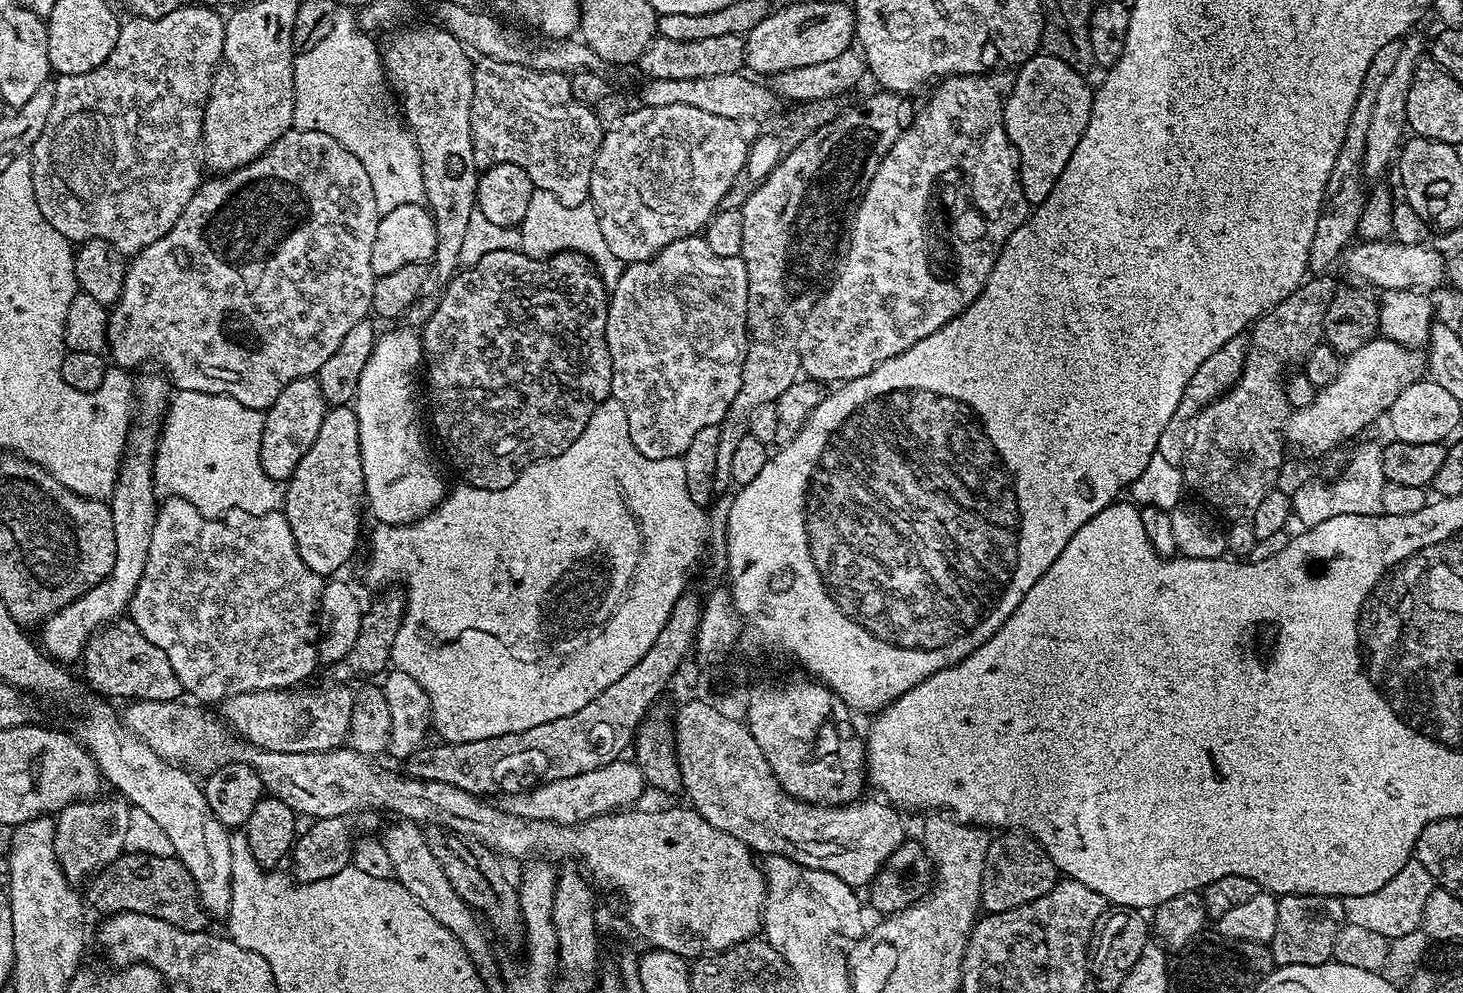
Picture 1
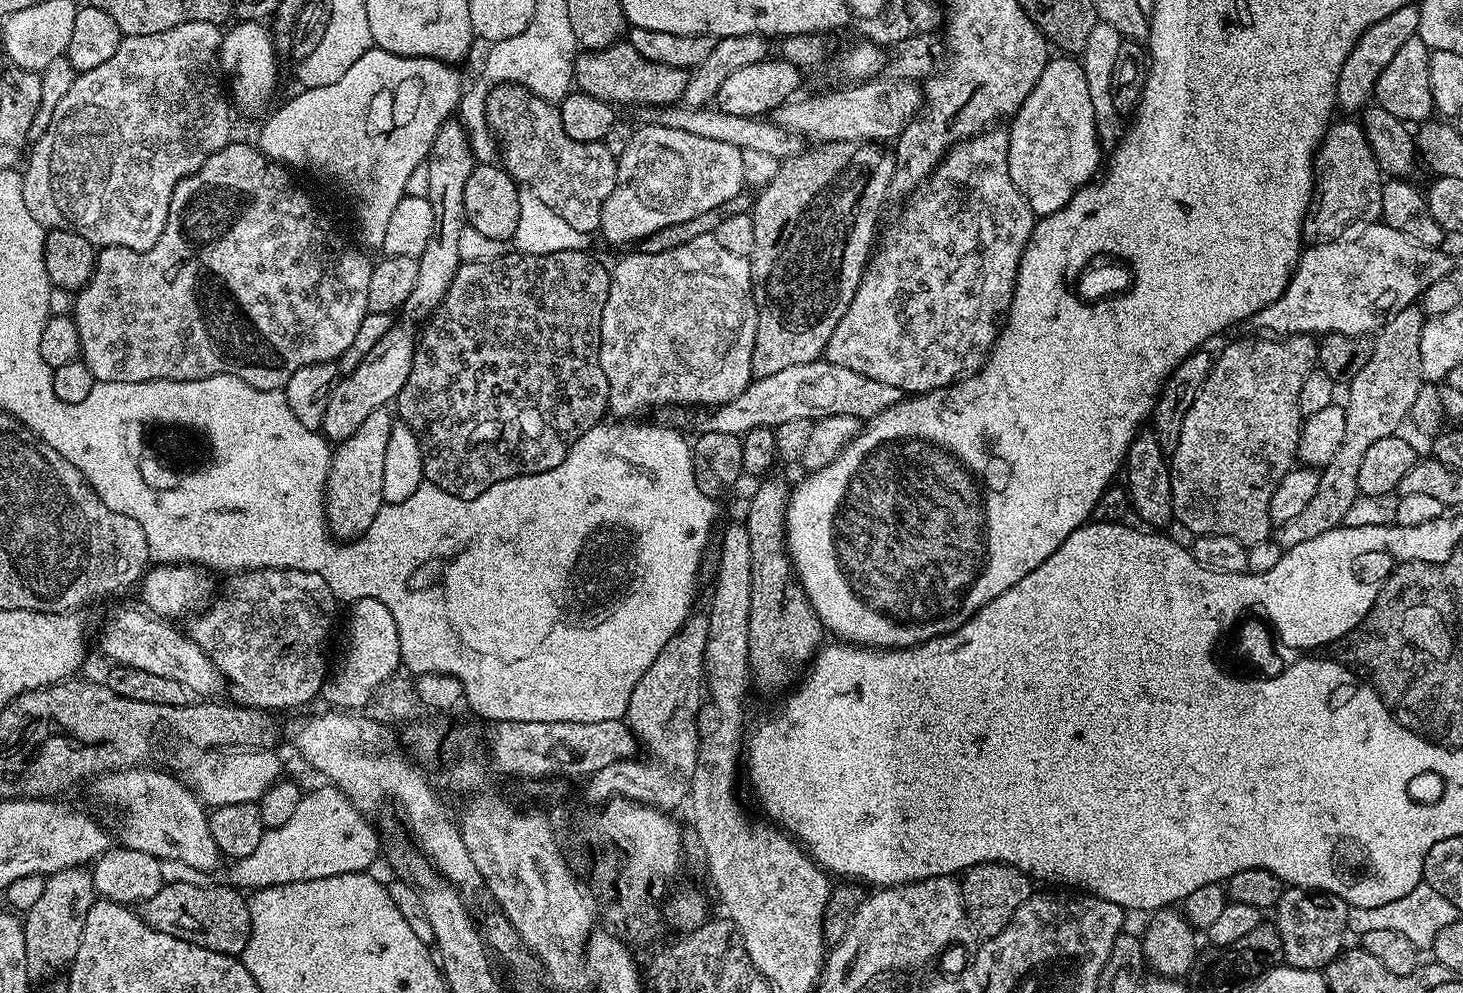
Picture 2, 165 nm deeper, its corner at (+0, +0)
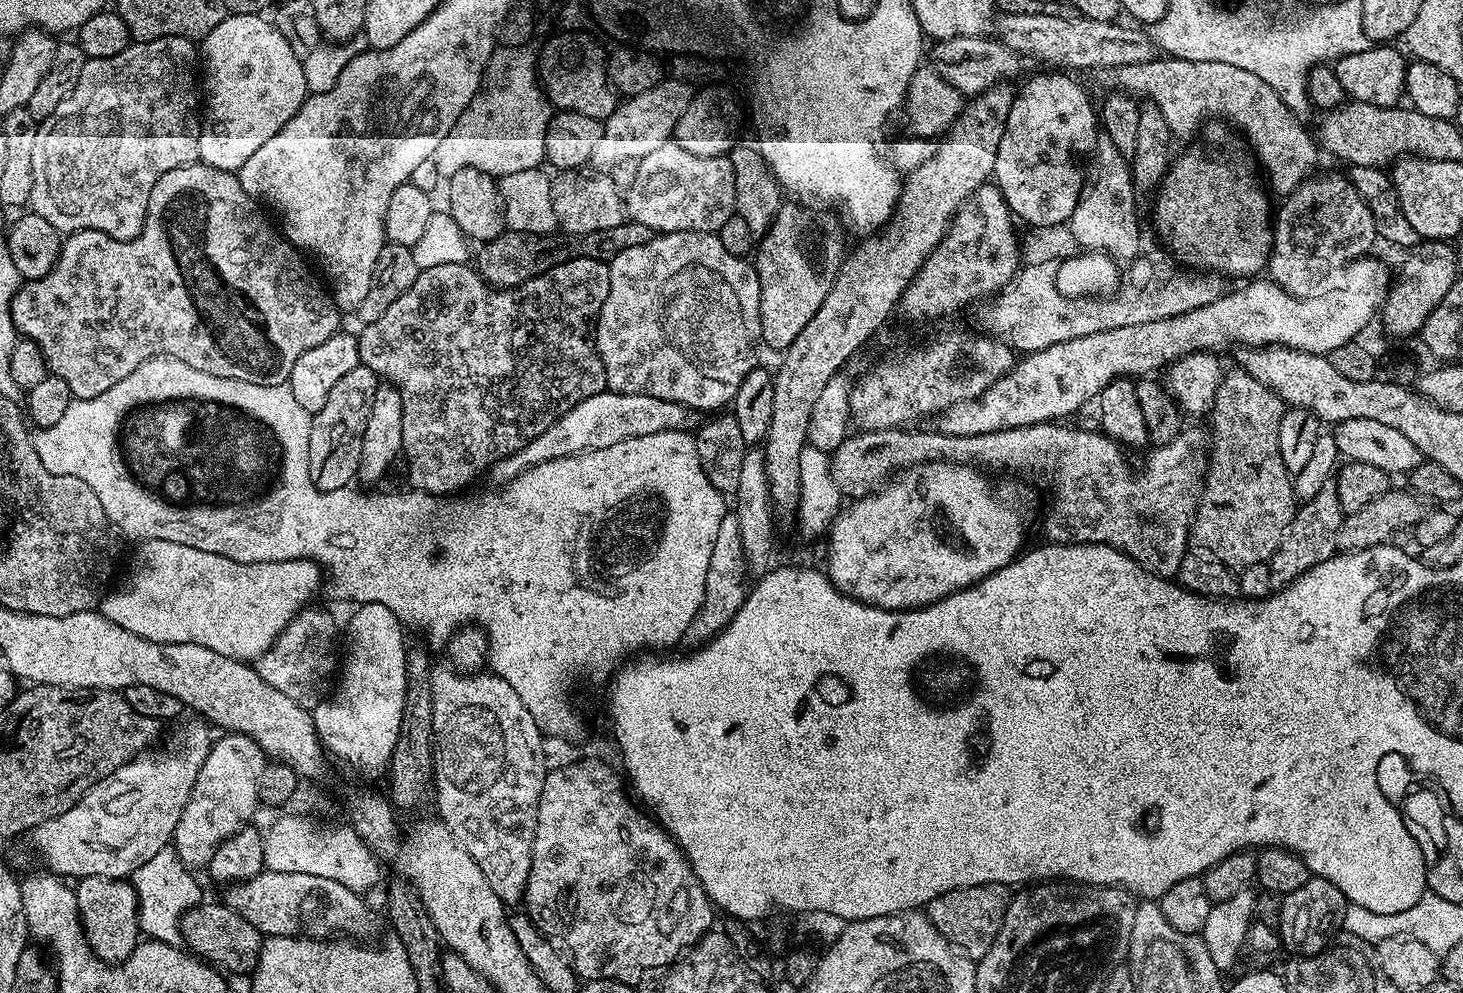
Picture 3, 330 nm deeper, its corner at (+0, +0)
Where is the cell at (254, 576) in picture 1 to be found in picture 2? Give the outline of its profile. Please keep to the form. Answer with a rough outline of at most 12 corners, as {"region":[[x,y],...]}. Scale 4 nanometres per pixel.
{"region":[[301,568],[240,570],[190,637],[247,707],[330,675],[338,601]]}

